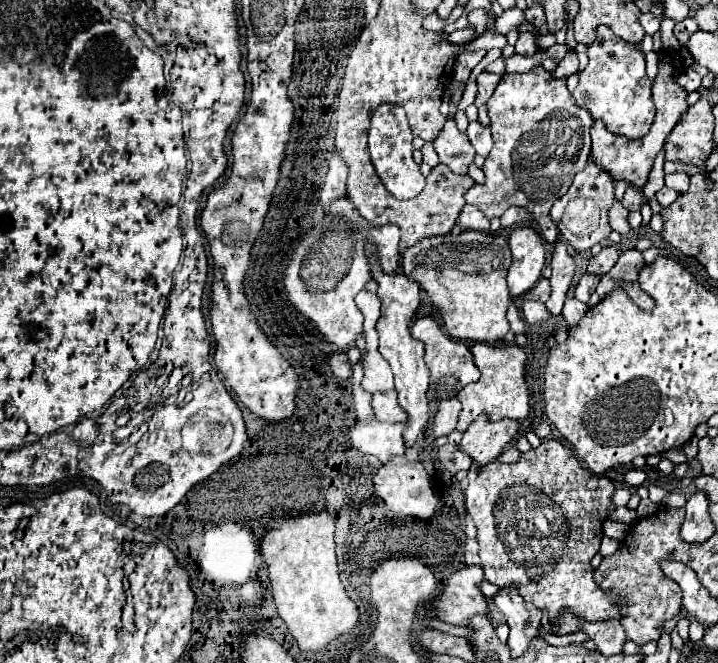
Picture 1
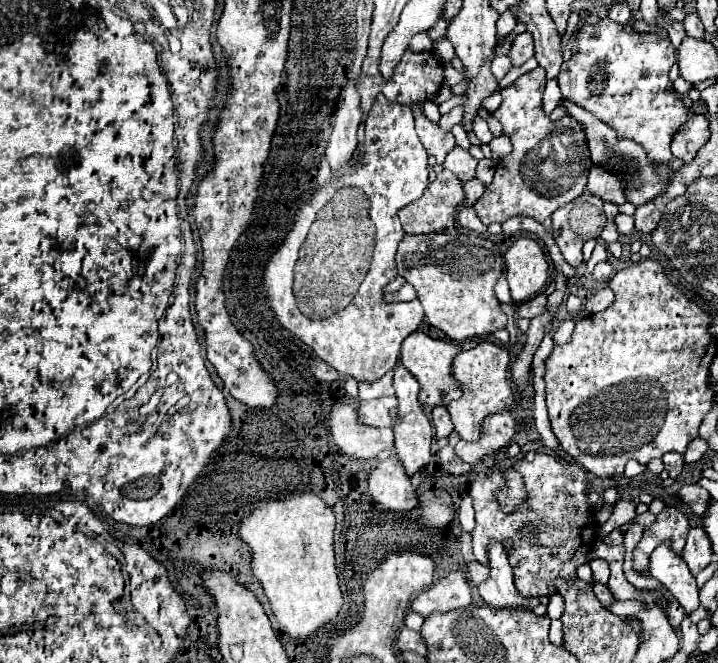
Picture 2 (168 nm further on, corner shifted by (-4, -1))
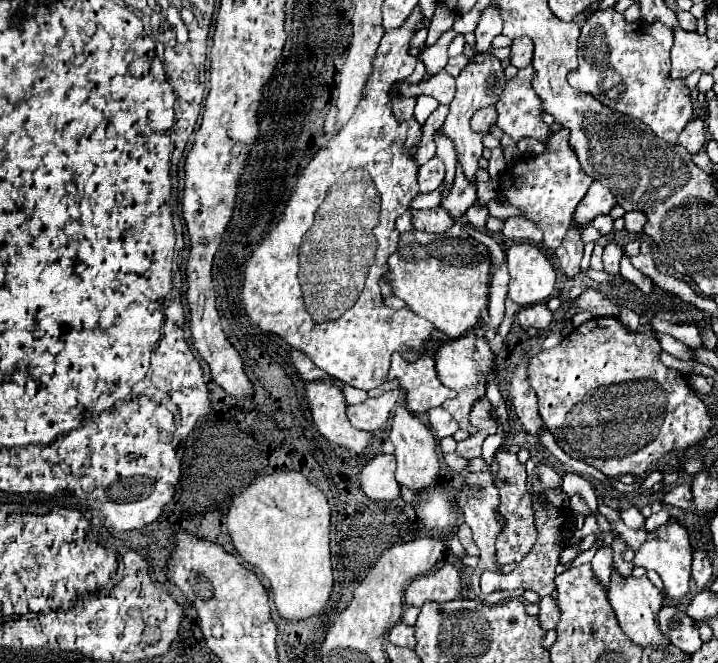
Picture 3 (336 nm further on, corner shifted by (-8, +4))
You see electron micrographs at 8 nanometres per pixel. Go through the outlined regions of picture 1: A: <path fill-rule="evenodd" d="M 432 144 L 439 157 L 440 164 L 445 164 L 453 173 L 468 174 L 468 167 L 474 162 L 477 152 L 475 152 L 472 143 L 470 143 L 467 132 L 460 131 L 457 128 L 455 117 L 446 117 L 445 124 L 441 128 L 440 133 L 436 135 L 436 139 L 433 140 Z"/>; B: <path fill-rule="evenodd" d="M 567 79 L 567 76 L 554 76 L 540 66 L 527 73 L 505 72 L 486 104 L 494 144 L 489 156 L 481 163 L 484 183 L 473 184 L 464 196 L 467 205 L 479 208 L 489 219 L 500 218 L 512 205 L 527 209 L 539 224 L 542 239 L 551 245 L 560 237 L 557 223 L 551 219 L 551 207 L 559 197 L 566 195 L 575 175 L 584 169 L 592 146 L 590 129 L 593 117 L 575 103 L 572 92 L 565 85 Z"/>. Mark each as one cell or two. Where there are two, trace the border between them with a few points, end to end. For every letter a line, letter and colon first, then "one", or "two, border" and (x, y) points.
A: one
B: one

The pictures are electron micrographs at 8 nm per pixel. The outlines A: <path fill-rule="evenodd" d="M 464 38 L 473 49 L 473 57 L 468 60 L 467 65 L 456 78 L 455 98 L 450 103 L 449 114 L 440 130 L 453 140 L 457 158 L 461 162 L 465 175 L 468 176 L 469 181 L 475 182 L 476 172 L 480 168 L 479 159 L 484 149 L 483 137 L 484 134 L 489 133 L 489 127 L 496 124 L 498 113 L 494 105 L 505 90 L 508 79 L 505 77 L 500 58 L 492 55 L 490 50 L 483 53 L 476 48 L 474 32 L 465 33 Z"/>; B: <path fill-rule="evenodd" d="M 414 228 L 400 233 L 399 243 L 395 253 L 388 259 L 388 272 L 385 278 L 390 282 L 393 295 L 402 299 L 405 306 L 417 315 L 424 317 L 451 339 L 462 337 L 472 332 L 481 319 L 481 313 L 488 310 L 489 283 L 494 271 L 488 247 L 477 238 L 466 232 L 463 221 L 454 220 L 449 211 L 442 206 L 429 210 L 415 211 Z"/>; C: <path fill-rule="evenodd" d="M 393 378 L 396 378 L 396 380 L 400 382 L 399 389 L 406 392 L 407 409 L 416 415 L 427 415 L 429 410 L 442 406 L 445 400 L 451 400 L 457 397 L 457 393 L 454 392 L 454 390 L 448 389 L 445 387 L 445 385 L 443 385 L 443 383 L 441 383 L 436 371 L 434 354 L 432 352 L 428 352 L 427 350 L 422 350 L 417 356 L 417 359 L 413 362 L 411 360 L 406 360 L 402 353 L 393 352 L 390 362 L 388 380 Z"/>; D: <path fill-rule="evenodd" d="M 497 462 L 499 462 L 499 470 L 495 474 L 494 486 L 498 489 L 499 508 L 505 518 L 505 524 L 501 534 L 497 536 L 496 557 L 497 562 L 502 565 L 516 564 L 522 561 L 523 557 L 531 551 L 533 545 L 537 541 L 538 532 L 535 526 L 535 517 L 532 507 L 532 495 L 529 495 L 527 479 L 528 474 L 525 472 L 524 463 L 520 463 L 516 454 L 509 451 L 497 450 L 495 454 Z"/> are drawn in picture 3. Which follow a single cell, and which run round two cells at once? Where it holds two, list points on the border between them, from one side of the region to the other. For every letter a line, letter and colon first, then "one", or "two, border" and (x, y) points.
A: two, border (493, 106), (491, 104), (484, 106), (469, 120), (470, 126), (483, 134)
B: two, border (456, 220), (443, 232), (428, 232), (413, 228)
C: one
D: one

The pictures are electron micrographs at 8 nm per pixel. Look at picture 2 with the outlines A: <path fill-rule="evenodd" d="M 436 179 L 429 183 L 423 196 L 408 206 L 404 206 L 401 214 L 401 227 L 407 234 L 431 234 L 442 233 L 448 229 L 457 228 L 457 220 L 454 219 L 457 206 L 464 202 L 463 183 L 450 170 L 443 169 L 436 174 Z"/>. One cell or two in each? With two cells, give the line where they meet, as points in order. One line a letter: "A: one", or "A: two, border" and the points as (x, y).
A: one

